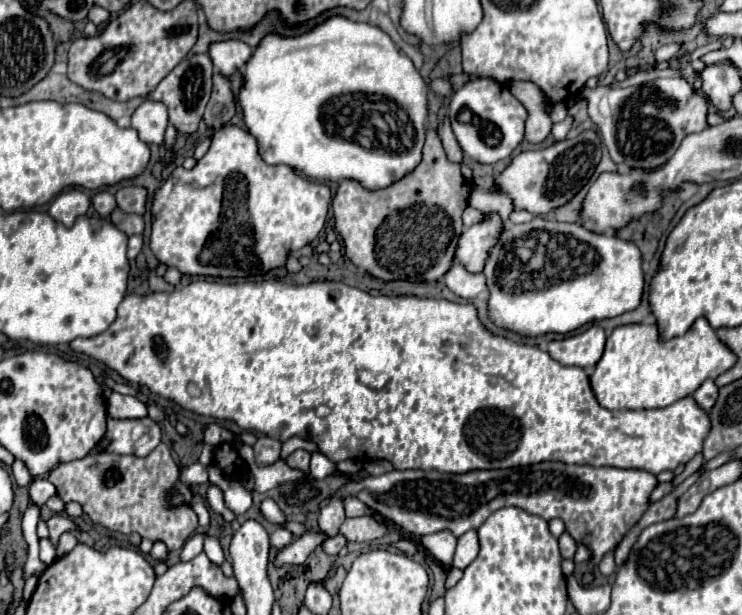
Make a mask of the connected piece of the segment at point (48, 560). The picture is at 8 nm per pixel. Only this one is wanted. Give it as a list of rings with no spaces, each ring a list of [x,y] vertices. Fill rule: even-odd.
[[[44,538],[40,540],[40,558],[46,566],[50,566],[54,560],[56,560],[56,554],[54,554],[54,548],[50,546],[50,542]]]

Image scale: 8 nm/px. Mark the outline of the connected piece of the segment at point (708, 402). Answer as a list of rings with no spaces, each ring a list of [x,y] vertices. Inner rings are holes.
[[[706,380],[706,382],[692,394],[692,398],[696,400],[696,404],[698,404],[702,410],[706,410],[706,412],[708,412],[708,408],[712,408],[716,396],[718,396],[718,386],[714,384],[714,380]]]

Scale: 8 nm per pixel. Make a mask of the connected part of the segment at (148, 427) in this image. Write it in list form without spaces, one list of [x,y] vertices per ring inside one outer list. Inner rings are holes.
[[[108,416],[108,432],[104,438],[112,440],[108,452],[146,456],[160,444],[160,434],[160,426],[148,416],[140,420],[114,420]]]

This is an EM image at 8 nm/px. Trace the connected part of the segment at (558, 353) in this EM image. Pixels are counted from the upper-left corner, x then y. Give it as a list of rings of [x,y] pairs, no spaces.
[[[594,324],[582,334],[576,334],[564,340],[552,340],[548,344],[548,352],[554,360],[558,360],[564,366],[592,368],[604,352],[604,342],[606,342],[604,330]]]

